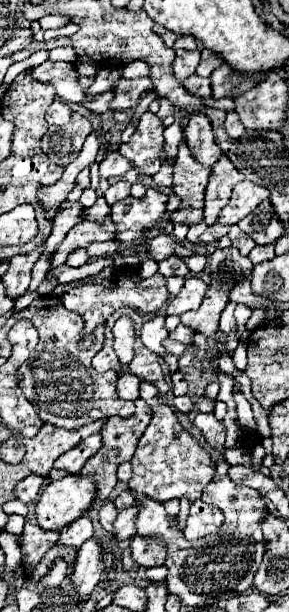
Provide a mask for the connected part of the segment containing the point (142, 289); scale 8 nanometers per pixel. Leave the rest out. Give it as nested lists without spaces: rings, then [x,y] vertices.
[[[119,267],[119,273],[115,275],[115,279],[111,281],[111,285],[101,285],[101,283],[79,283],[69,287],[63,295],[61,301],[67,309],[77,311],[84,320],[83,330],[83,349],[87,349],[91,345],[93,339],[93,329],[87,327],[97,327],[99,323],[105,323],[109,319],[109,315],[113,315],[119,307],[133,307],[137,309],[141,315],[155,315],[159,313],[159,309],[165,307],[167,299],[169,299],[169,291],[165,287],[165,277],[161,273],[155,273],[149,279],[141,279],[137,273],[137,267]]]

